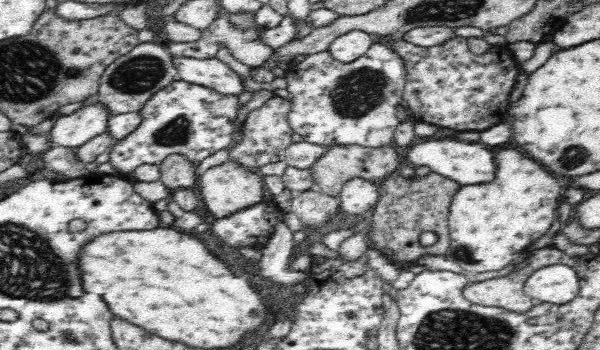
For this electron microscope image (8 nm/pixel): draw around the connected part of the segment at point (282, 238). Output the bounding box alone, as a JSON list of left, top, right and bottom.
[259,222,306,289]

